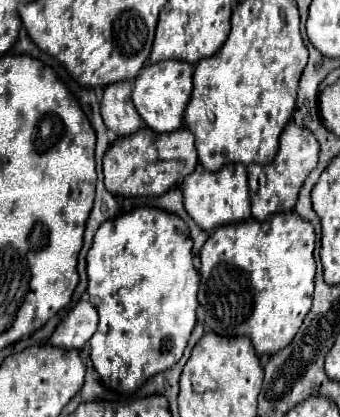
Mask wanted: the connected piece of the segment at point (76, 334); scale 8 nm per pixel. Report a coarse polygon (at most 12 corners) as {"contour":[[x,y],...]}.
{"contour":[[82,298],[58,324],[50,344],[82,350],[98,312]]}

